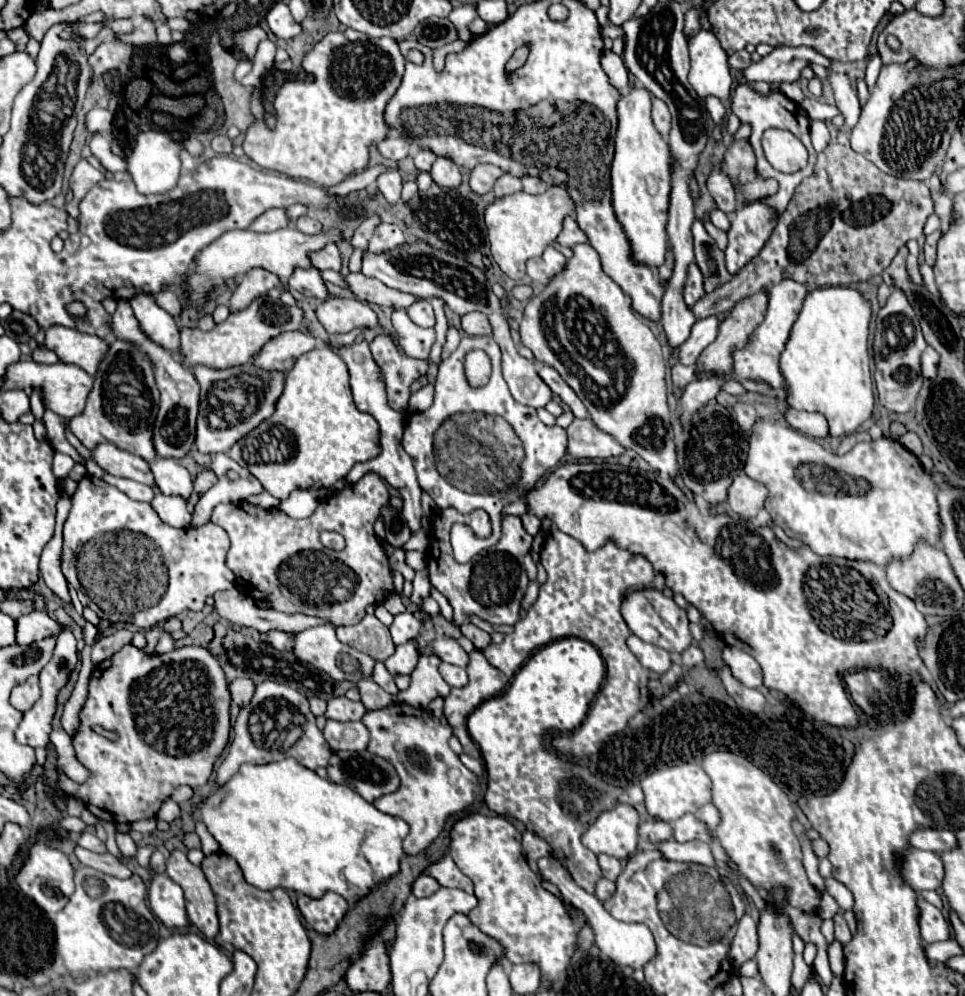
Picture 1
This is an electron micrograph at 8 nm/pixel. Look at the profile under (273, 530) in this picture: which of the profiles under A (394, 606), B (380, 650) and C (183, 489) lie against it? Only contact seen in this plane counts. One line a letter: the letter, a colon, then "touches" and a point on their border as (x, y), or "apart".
A: touches (387, 597)
B: touches (353, 624)
C: apart

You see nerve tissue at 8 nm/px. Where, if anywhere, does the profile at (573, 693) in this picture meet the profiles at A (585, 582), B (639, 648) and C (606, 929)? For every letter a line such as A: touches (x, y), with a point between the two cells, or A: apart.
A: touches (580, 722)
B: apart
C: touches (571, 875)

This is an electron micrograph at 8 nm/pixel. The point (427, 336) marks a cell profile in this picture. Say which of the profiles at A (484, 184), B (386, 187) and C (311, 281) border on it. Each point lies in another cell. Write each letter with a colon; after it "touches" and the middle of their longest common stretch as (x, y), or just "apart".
A: apart
B: apart
C: apart

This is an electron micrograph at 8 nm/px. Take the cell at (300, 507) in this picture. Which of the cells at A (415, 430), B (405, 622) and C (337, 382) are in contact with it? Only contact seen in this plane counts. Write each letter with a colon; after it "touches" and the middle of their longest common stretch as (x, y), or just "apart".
A: apart
B: apart
C: touches (305, 488)

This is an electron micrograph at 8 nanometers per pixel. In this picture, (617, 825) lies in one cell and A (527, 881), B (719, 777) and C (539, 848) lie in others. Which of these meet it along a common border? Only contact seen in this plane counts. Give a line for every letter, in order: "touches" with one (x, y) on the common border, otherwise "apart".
A: apart
B: apart
C: apart

